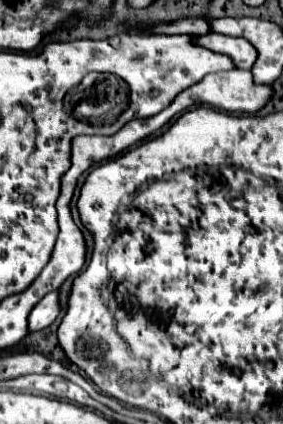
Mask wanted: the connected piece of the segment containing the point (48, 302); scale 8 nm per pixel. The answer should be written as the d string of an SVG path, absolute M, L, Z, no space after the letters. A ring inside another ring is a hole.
M52 291L44 297L44 301L40 301L32 313L28 315L28 329L30 331L40 331L44 327L48 327L60 313L60 305L58 305L58 293Z

